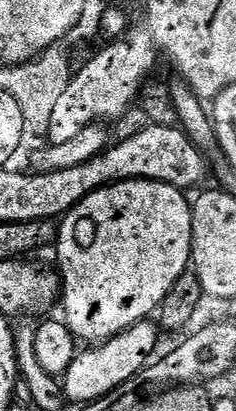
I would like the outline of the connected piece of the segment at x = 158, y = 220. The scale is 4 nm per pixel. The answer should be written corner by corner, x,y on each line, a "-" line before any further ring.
118,181
89,195
62,218
57,240
62,316
80,342
102,343
138,321
148,320
160,308
178,277
189,269
191,201
183,197
186,197
184,190
160,181

